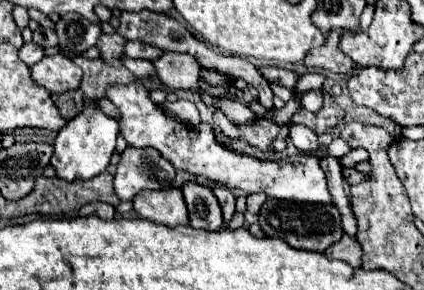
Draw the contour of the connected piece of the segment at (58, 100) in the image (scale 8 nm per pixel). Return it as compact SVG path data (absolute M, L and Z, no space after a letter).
M82 89L68 91L68 93L62 93L62 95L52 95L52 101L56 103L58 111L66 119L72 119L72 117L80 115L82 109L84 109L84 93L82 93Z

